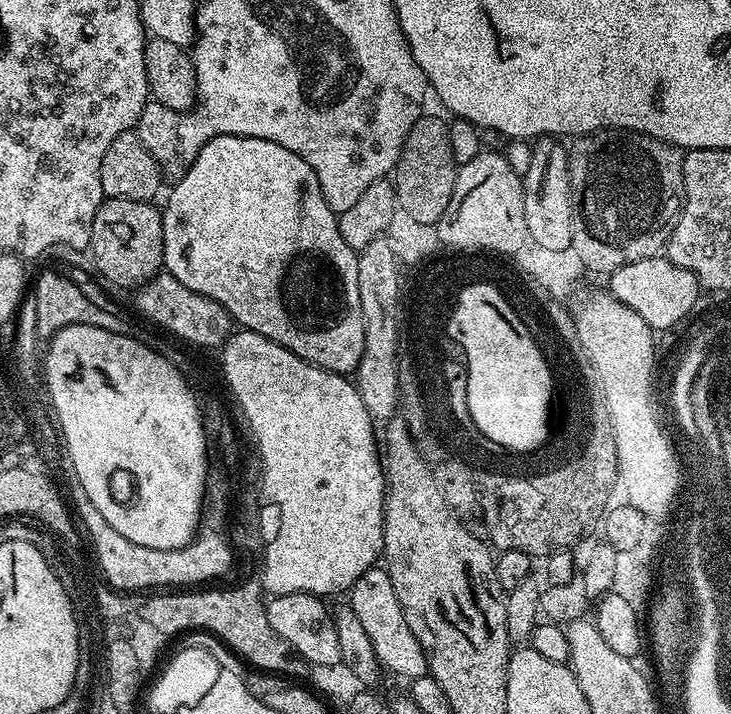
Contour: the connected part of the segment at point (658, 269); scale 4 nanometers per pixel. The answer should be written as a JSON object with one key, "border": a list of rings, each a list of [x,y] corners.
{"border":[[[664,254],[624,264],[607,280],[612,297],[630,306],[630,310],[641,316],[653,330],[672,328],[679,320],[687,321],[693,315],[692,307],[702,293],[702,285],[696,275],[690,270],[682,270],[682,266],[674,266],[674,262],[670,262]]]}

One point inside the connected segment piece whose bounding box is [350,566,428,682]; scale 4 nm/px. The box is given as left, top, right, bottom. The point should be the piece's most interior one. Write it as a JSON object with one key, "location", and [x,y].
{"location":[373,599]}

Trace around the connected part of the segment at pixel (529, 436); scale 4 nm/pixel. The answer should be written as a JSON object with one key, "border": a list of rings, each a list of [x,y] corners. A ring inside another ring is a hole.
{"border":[[[474,284],[472,289],[463,289],[460,293],[460,309],[454,314],[453,330],[460,335],[464,349],[468,352],[470,362],[470,414],[473,416],[478,430],[482,431],[486,438],[493,439],[495,442],[503,442],[505,445],[515,447],[529,447],[537,445],[541,438],[546,437],[545,413],[546,406],[549,404],[547,389],[552,383],[548,380],[548,372],[544,372],[544,364],[540,364],[540,356],[536,356],[536,347],[532,348],[533,340],[528,340],[528,336],[524,336],[524,328],[520,328],[520,324],[516,324],[516,320],[517,315],[513,315],[513,311],[509,311],[509,307],[502,309],[502,301],[497,294],[493,294],[492,288],[480,288]]]}

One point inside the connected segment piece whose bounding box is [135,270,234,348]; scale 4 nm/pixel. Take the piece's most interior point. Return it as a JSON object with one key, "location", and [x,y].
{"location":[163,300]}

